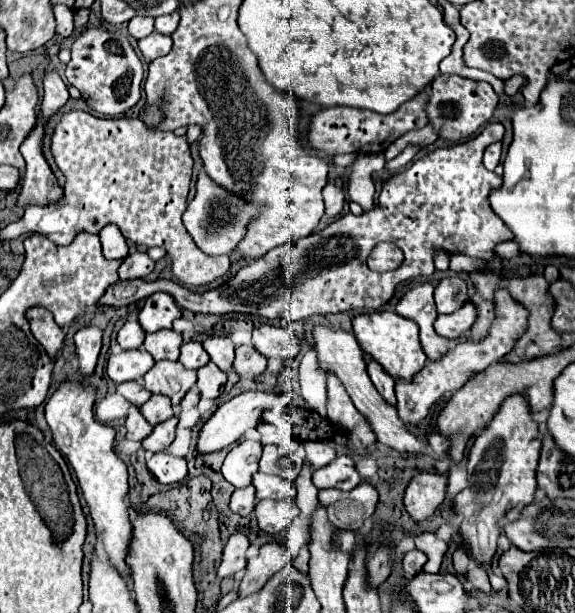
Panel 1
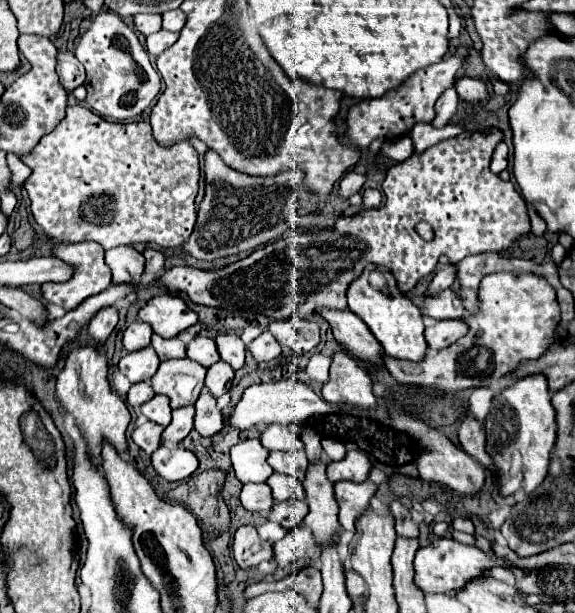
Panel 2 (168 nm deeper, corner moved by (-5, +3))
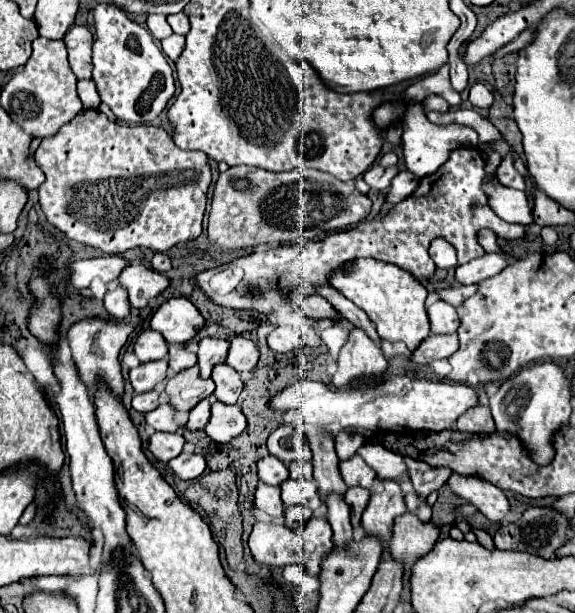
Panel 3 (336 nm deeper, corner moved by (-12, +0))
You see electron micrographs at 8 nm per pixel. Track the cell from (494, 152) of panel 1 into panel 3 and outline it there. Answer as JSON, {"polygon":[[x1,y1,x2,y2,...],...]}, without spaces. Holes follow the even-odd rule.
{"polygon":[[506,155,498,167,498,181,506,187,514,187,514,189,520,189,524,191,526,185,524,185,524,177,516,171,514,167,514,159,510,155]]}

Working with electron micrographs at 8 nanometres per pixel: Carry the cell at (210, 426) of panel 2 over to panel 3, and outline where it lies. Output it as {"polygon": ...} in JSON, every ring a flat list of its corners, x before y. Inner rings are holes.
{"polygon":[[220,401,212,403,212,417,204,427,206,435,216,443,228,443,246,429,246,417,240,405,226,405]]}

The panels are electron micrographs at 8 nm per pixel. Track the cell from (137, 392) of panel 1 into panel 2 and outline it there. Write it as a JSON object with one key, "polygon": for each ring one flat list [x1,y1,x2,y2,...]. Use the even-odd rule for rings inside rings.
{"polygon":[[137,382,137,384,131,386,129,396,127,396,127,402,131,406,141,406,141,404,149,402,153,396,155,396,155,392,153,392,153,388,151,388,149,382]]}

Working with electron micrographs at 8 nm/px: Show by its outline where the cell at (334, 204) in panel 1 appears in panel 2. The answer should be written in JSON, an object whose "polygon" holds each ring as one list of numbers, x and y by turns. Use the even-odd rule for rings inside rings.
{"polygon":[[347,172,347,174,345,174,341,180,339,180,337,196,339,196,339,198,343,198,343,200,351,198,353,194,357,194,357,192,361,190,363,182,365,182,365,176,355,174,355,172]]}

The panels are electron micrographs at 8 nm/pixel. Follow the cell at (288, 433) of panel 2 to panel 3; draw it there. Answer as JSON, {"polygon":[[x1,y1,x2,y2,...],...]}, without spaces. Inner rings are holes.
{"polygon":[[282,425,268,437,270,455,278,457,286,465,294,461,310,461,312,451,302,433,296,433,294,425]]}

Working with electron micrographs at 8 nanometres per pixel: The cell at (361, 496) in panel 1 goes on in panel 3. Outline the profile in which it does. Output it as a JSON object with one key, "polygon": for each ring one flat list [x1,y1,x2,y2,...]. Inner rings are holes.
{"polygon":[[350,487,346,491,344,499,352,509,352,527,358,527,360,519,362,519,362,513,364,513,364,509,368,505,368,499,370,499,370,491,364,489,364,487]]}

